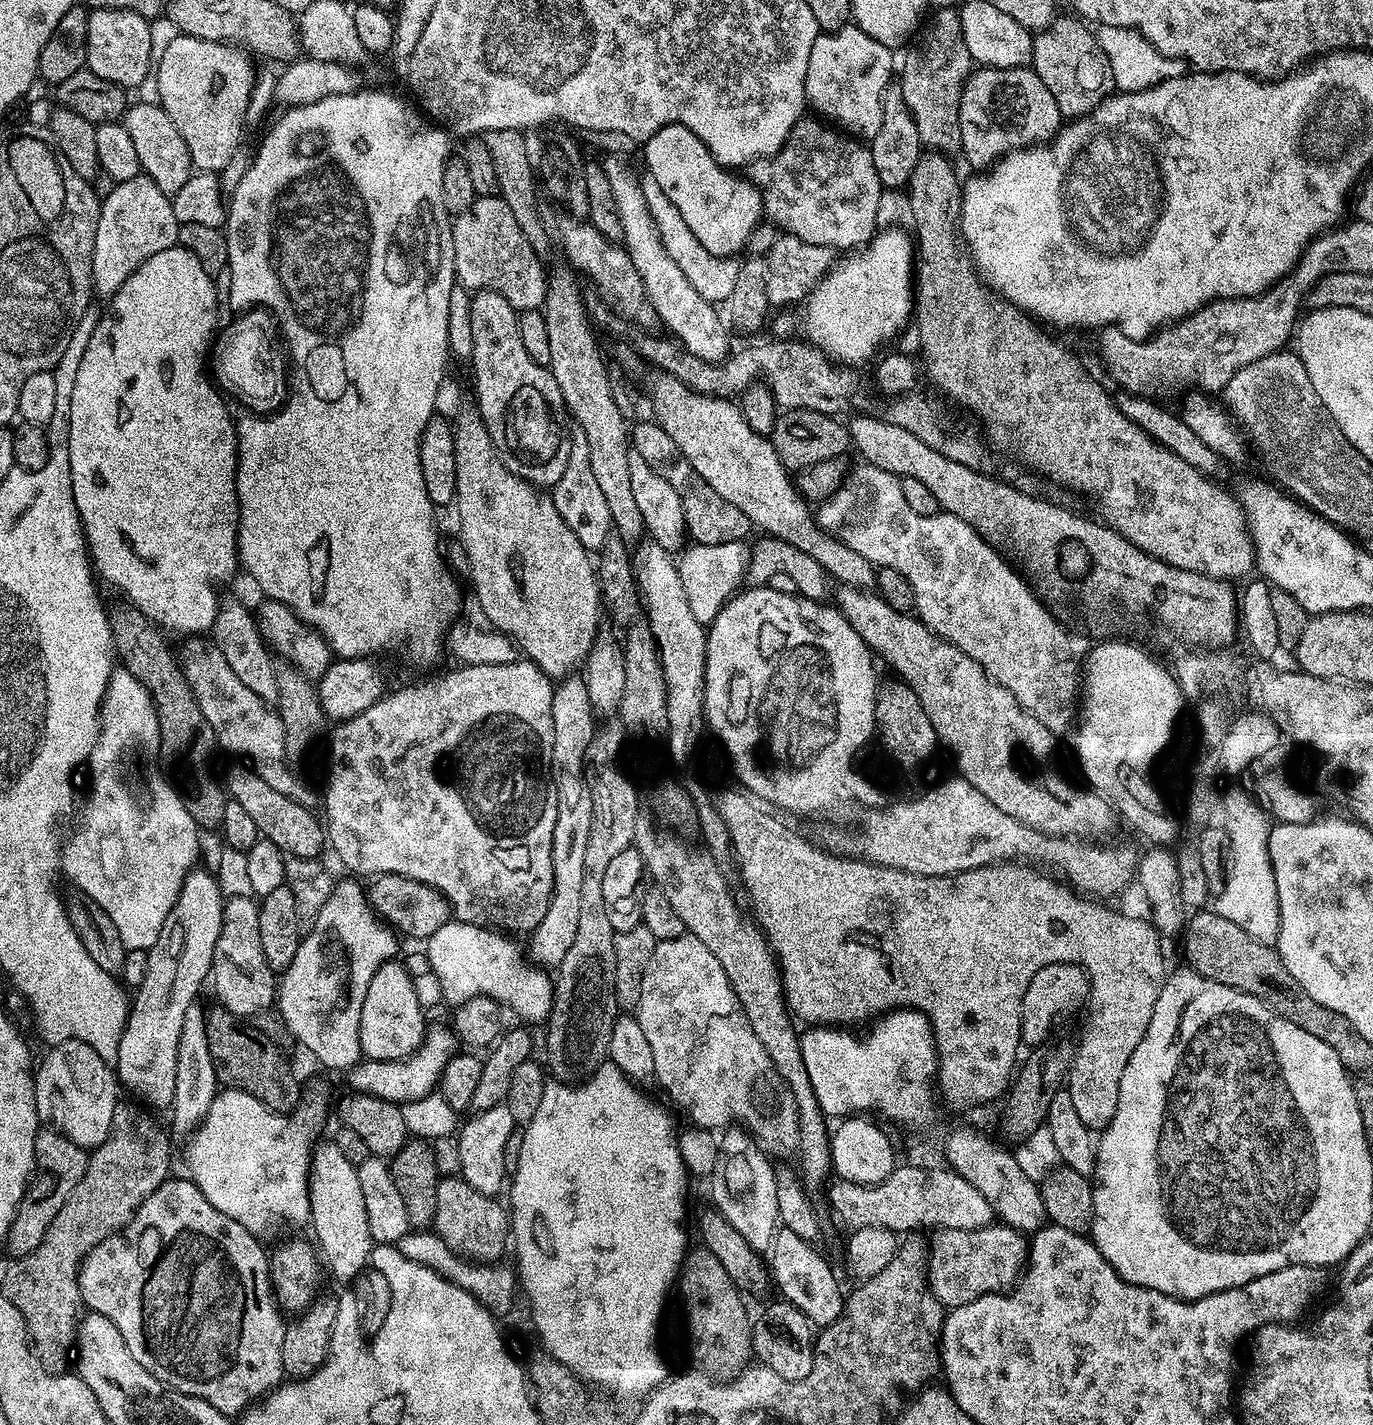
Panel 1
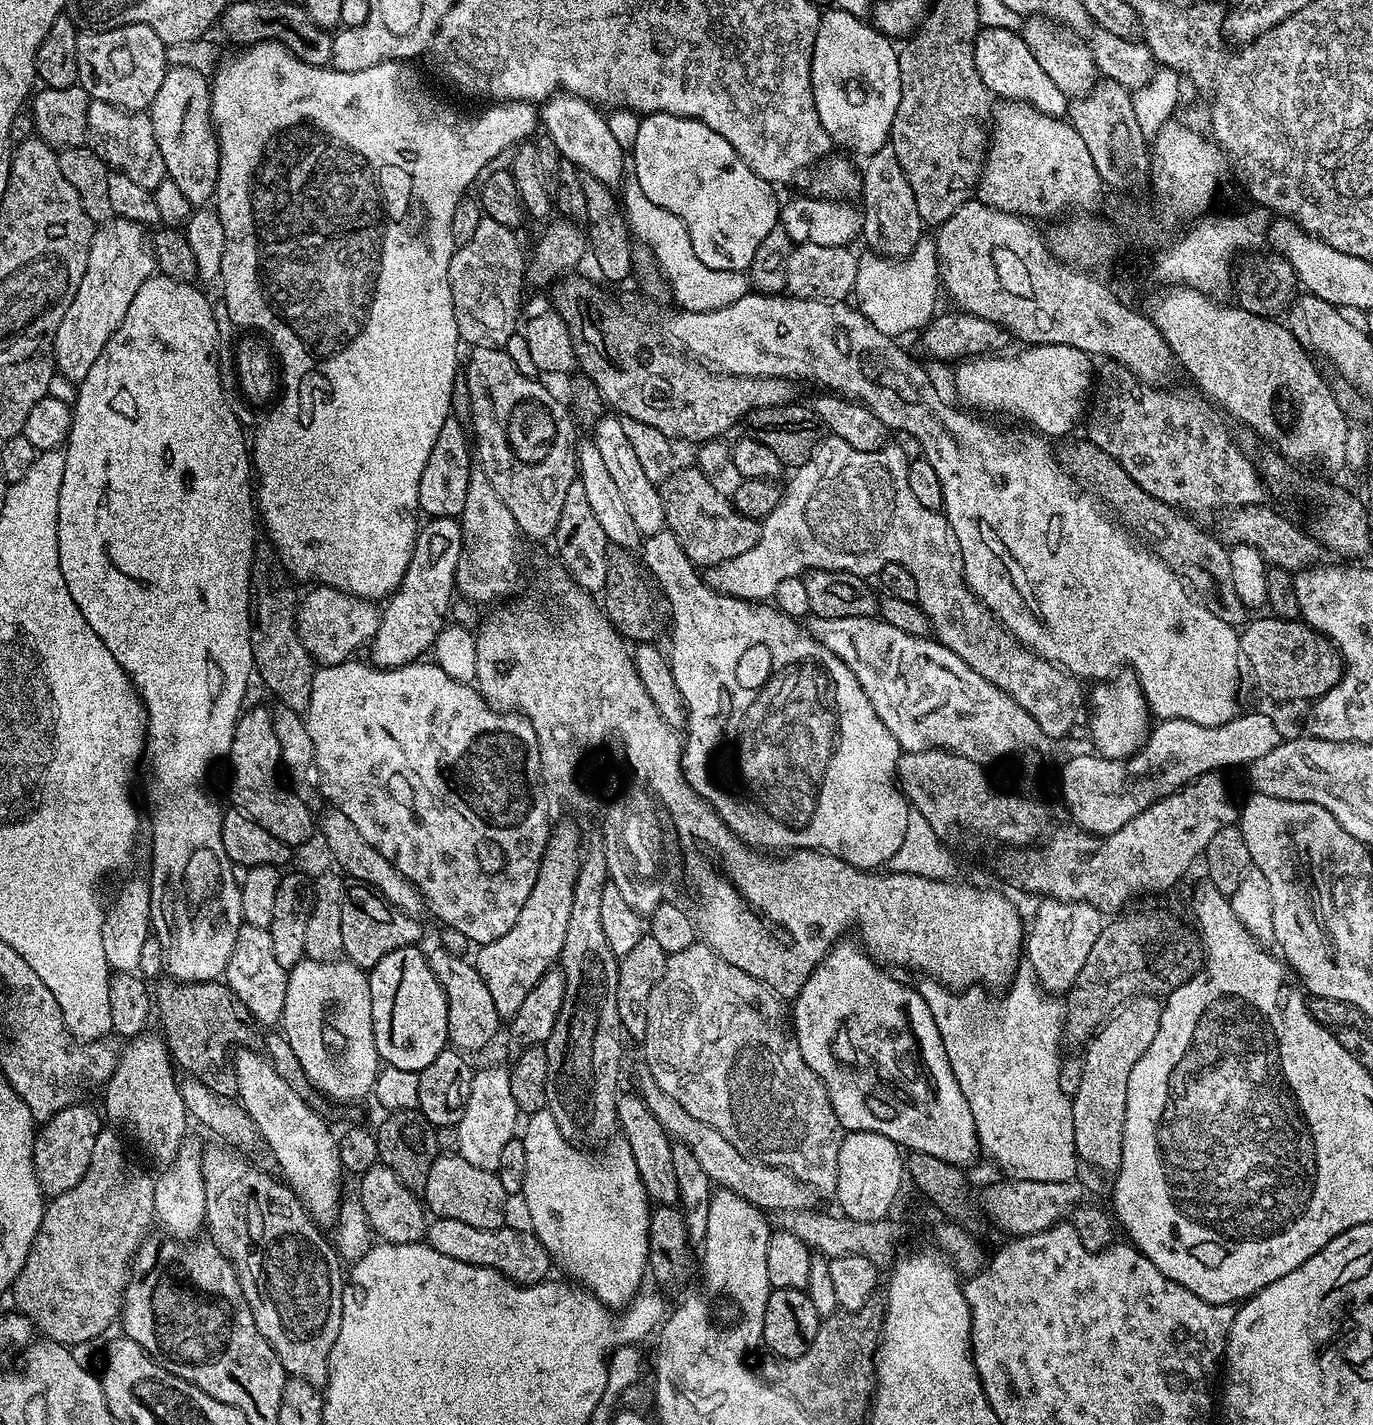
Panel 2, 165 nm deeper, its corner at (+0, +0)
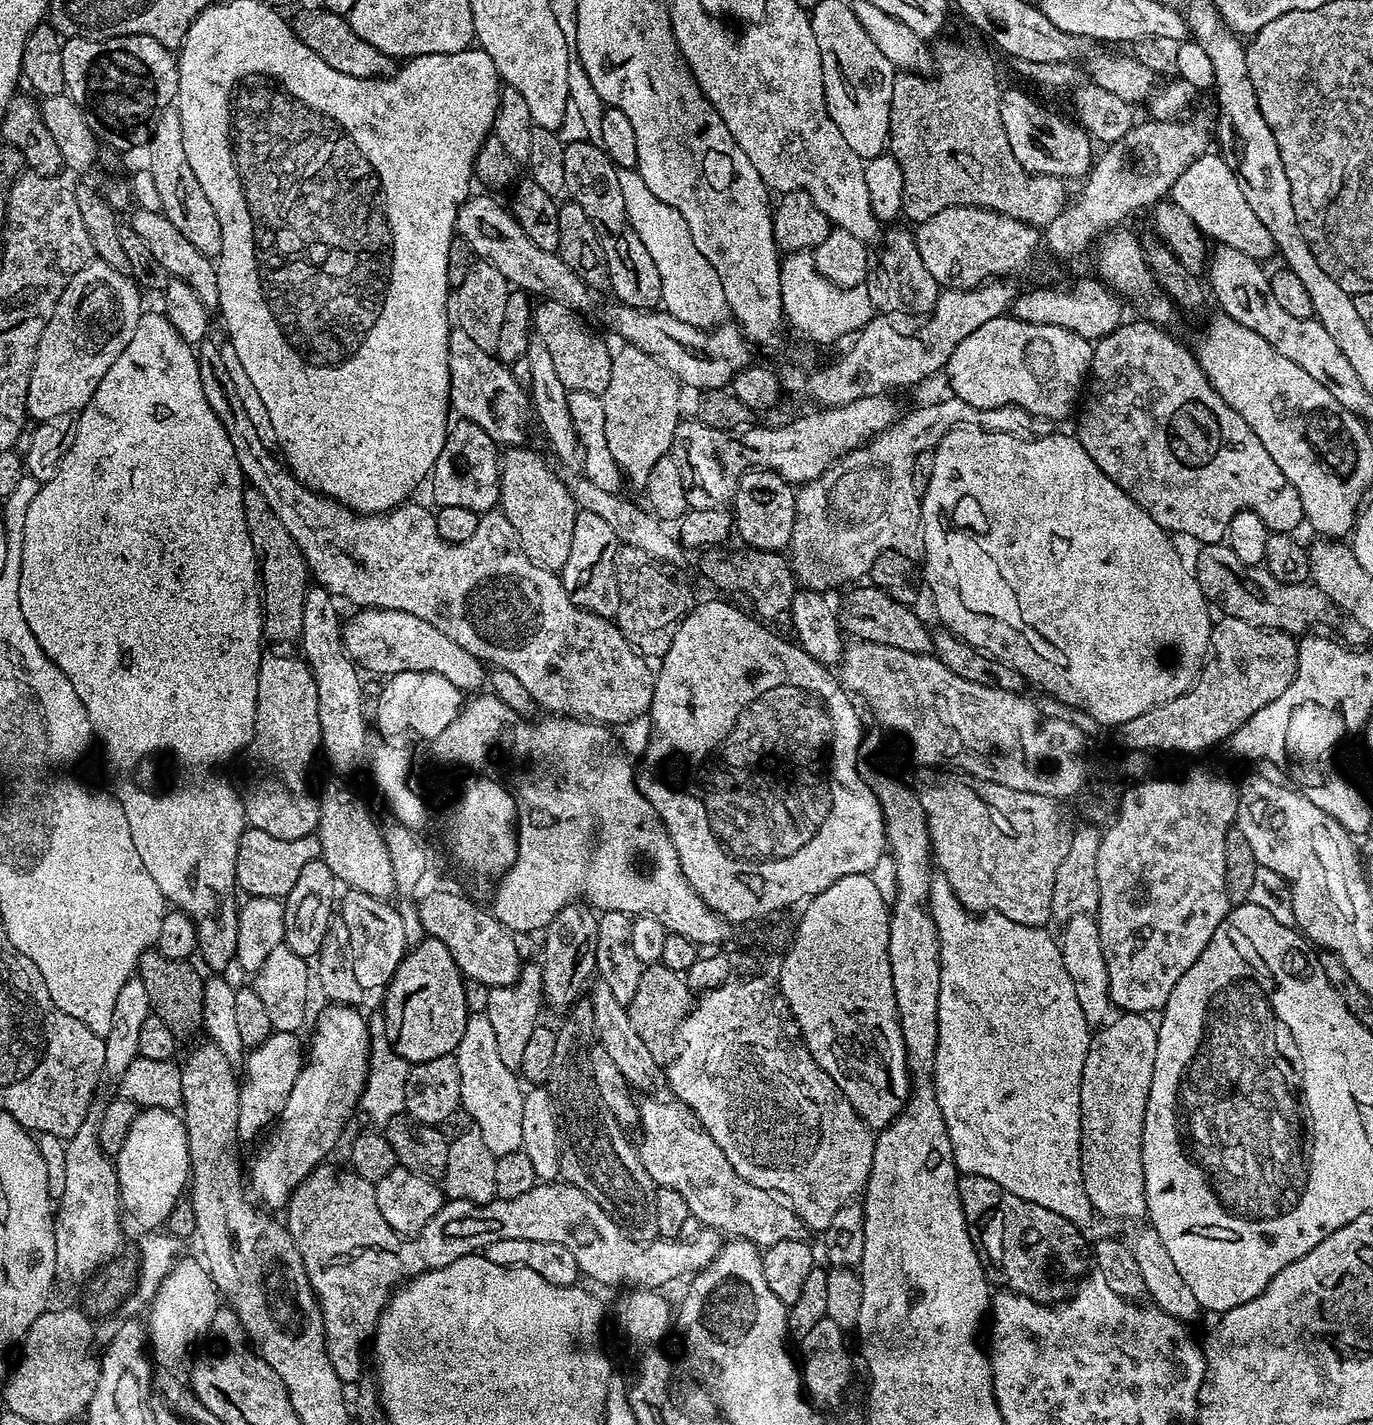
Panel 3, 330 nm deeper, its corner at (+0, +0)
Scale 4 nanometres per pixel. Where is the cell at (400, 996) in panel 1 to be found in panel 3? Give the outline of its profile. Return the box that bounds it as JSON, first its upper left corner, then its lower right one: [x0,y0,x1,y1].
[382,938,470,1065]

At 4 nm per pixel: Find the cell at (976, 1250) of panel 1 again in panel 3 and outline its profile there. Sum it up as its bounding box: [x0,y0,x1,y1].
[638,1098,805,1250]

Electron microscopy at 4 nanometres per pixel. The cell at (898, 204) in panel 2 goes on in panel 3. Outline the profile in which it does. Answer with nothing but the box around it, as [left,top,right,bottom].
[866,228,941,318]

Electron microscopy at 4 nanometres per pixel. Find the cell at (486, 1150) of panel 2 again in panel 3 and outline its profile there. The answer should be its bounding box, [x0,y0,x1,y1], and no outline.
[454,1011,524,1155]

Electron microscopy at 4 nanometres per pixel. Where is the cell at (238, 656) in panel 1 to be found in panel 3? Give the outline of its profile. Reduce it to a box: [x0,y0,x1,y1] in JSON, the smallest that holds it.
[316,784,397,901]

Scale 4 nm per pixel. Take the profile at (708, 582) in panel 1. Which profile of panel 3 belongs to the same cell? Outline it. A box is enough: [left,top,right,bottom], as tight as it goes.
[790,398,1046,590]

